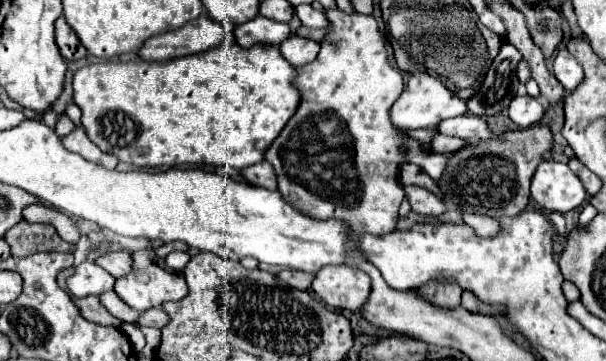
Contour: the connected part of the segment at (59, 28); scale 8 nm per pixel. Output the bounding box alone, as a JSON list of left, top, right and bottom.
[55,16,87,60]

